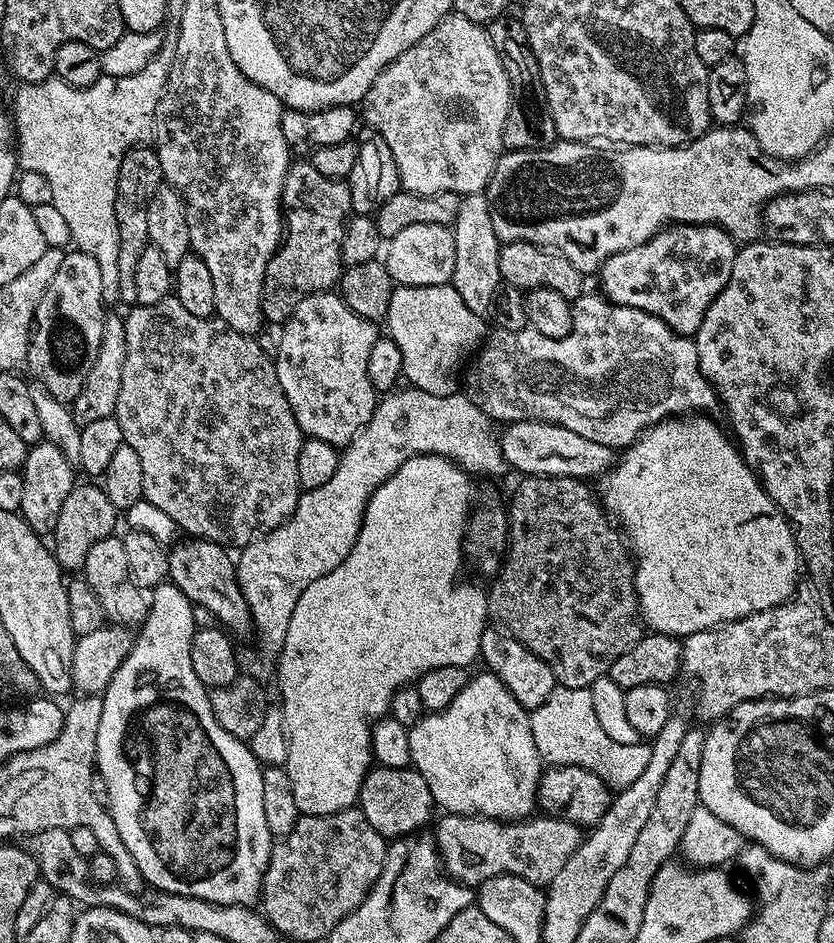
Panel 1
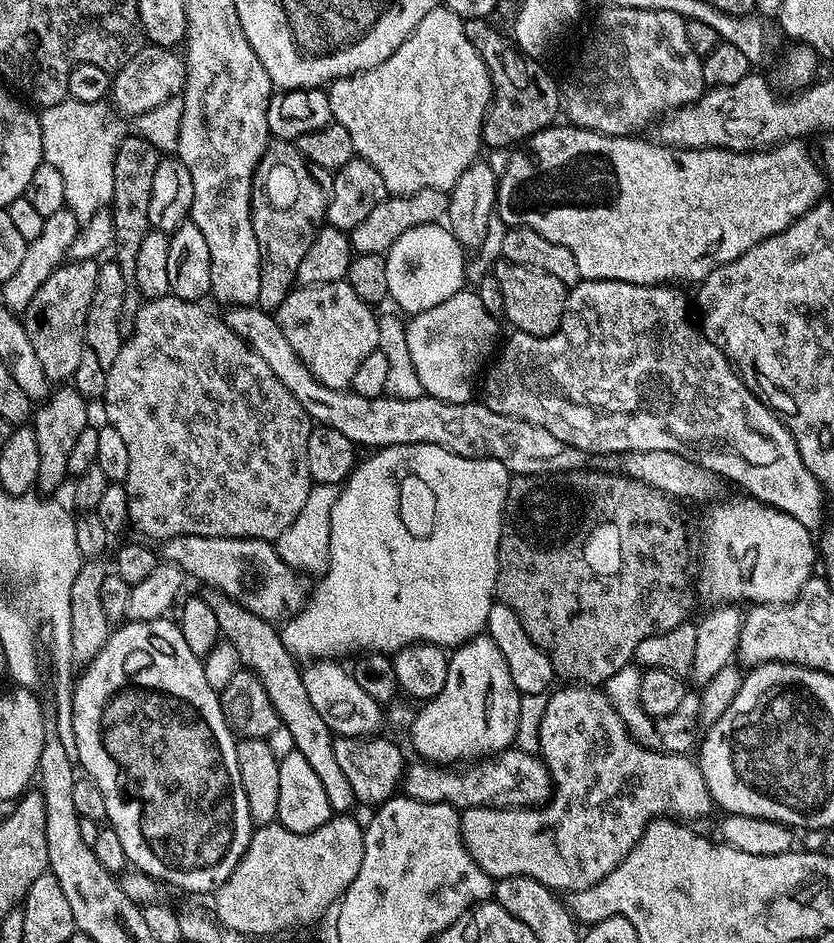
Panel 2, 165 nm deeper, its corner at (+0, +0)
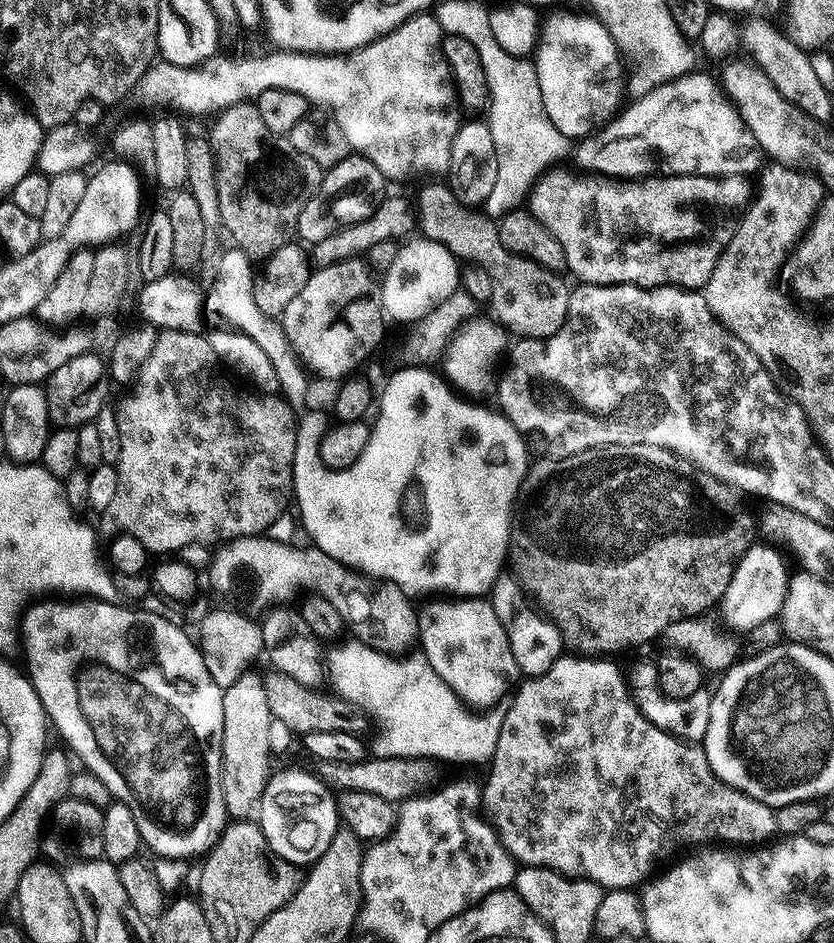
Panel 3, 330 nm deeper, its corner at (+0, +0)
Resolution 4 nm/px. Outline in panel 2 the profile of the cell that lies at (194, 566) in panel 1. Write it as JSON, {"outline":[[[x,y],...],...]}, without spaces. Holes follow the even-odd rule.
{"outline":[[[209,591],[206,599],[210,610],[214,610],[214,618],[218,618],[221,637],[237,652],[239,663],[262,682],[274,706],[276,717],[286,730],[290,730],[294,738],[296,751],[302,754],[302,758],[306,758],[306,762],[310,762],[314,774],[318,774],[318,782],[322,782],[326,798],[330,798],[333,813],[351,813],[352,807],[357,807],[358,801],[350,786],[350,778],[342,774],[342,766],[338,766],[338,758],[334,758],[334,734],[330,726],[322,722],[318,710],[314,710],[313,704],[310,703],[301,665],[297,657],[286,650],[284,637],[278,631],[277,625],[273,621],[258,618],[258,614],[234,602],[223,592]]]}

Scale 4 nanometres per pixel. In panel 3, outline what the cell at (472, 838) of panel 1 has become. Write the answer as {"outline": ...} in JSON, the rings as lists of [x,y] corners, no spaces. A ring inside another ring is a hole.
{"outline":[[[562,654],[556,659],[554,666],[546,670],[546,674],[525,679],[525,684],[517,690],[516,697],[515,692],[511,697],[506,722],[502,722],[502,734],[498,736],[498,750],[492,755],[490,767],[487,769],[488,781],[483,781],[482,784],[482,812],[517,865],[549,868],[573,880],[593,880],[605,890],[632,890],[643,885],[653,875],[652,867],[664,855],[675,857],[675,852],[687,844],[704,846],[709,842],[723,842],[728,846],[760,846],[771,841],[777,835],[774,809],[769,804],[758,802],[719,780],[714,770],[710,770],[708,759],[700,744],[689,744],[686,740],[679,740],[676,736],[658,730],[658,726],[654,726],[654,722],[645,718],[632,700],[632,693],[628,691],[628,682],[622,668],[620,672],[619,666],[612,663],[616,662],[608,658]]]}

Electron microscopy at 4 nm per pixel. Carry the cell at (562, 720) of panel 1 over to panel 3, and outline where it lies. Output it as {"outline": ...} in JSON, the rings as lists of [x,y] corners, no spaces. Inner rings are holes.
{"outline":[[[359,642],[351,643],[341,643],[336,646],[341,648],[329,651],[326,666],[336,682],[335,691],[345,701],[357,704],[376,723],[377,757],[446,760],[450,764],[487,765],[491,761],[498,750],[502,722],[506,722],[507,703],[481,712],[471,710],[434,674],[423,655],[397,658]]]}

